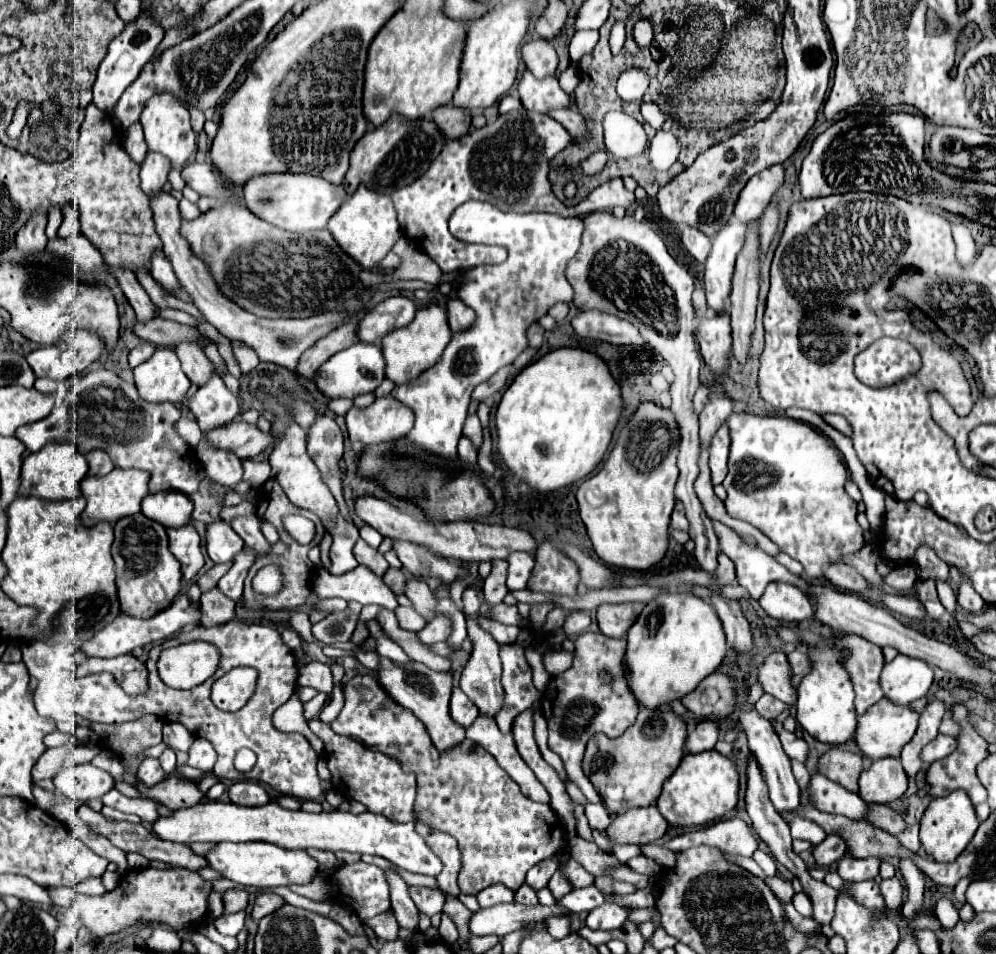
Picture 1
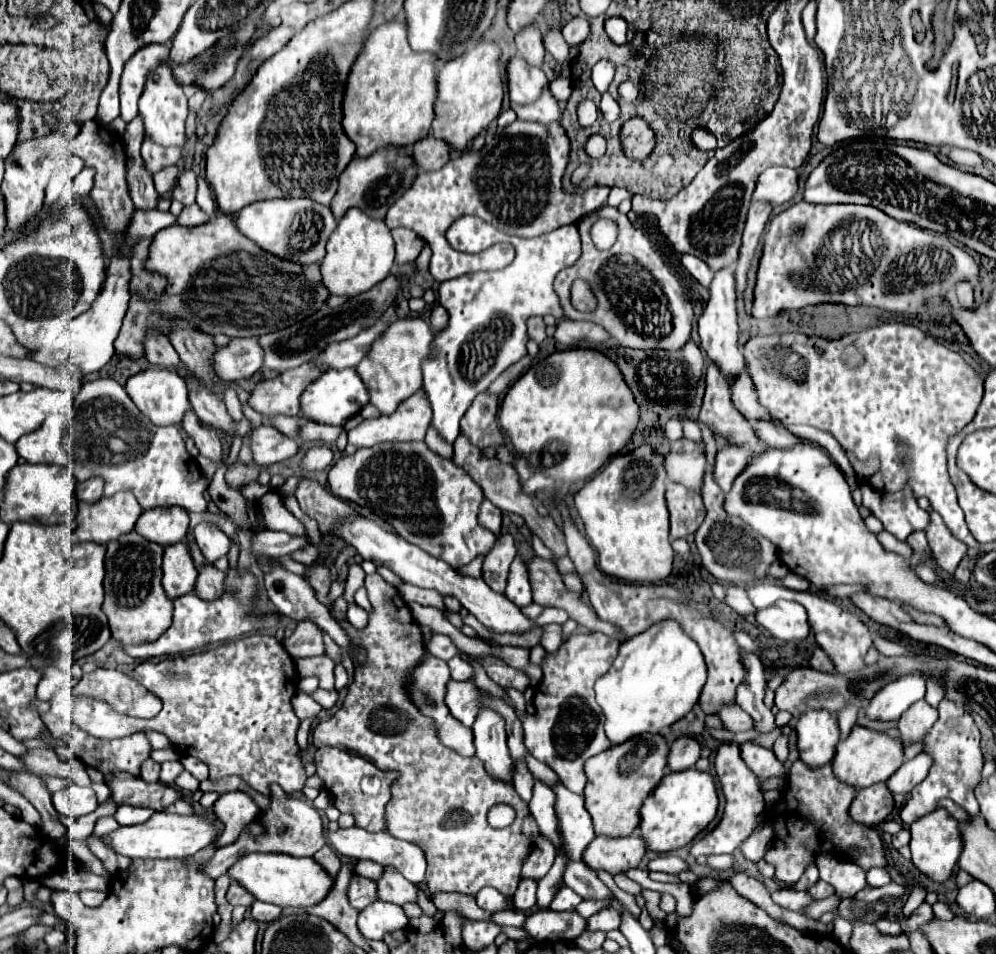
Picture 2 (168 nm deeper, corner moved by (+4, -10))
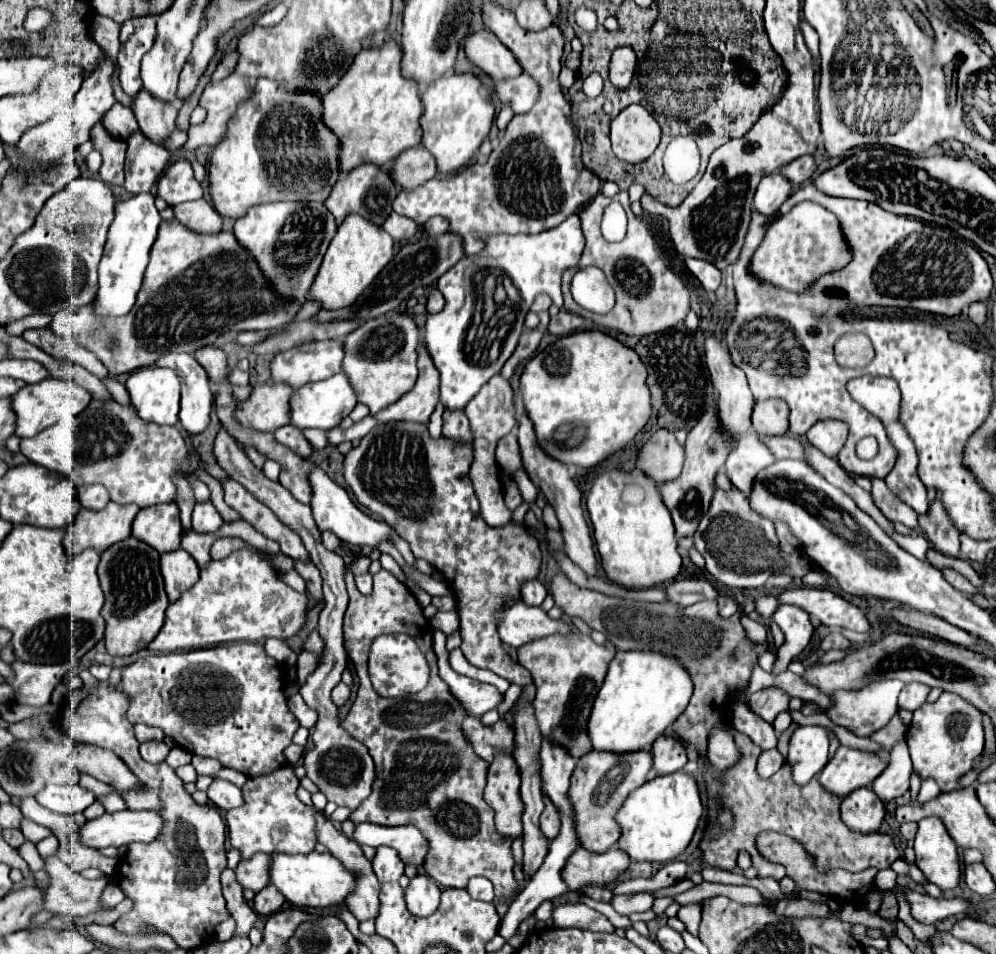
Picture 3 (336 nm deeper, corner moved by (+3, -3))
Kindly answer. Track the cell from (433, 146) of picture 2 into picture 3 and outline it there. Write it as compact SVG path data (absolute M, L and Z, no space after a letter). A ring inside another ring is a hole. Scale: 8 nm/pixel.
M414 147L396 157L390 167L390 177L404 191L412 191L436 175L434 157L424 147Z

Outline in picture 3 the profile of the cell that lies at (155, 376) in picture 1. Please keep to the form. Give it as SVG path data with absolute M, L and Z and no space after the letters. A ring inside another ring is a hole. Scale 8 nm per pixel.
M144 367L134 371L126 389L138 417L156 425L176 425L180 411L180 379L172 369Z

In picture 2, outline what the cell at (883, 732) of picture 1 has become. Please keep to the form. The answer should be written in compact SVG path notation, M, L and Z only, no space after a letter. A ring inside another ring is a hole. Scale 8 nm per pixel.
M855 724L853 730L849 732L849 736L845 740L841 740L837 746L837 754L833 758L833 772L837 772L837 778L849 782L853 788L859 790L859 788L867 788L867 786L875 784L875 782L889 780L903 762L905 762L903 744L899 738L893 738L885 732Z

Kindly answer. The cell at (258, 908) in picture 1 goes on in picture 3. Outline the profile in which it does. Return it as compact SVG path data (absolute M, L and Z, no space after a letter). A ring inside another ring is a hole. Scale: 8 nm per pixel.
M268 885L268 887L264 887L262 891L256 893L254 911L260 913L260 915L272 915L282 907L282 903L284 903L282 893L274 885Z

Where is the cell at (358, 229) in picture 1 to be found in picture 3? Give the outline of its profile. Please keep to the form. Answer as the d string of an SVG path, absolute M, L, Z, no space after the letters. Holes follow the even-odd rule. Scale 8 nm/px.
M348 215L338 227L324 255L320 271L310 287L312 299L318 301L320 307L326 311L350 307L362 295L362 291L376 279L376 275L390 263L394 255L392 247L394 239L382 227L370 223L368 219L362 219L360 215Z

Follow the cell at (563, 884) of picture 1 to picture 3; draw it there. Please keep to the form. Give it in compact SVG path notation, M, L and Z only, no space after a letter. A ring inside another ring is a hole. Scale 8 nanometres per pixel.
M584 897L584 899L580 899L582 903L586 903L588 907L592 907L592 909L596 909L596 911L600 911L600 913L604 913L618 929L630 929L632 927L632 921L628 919L628 917L622 917L620 913L616 913L610 905L606 905L606 903L598 903L598 901L594 901L594 899L590 899L590 897Z

